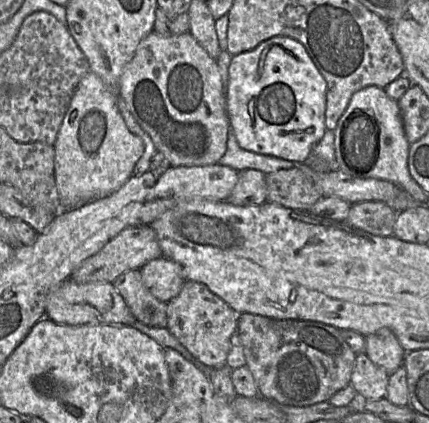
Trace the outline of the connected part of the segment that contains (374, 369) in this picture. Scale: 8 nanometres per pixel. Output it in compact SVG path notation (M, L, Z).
M357 354L351 376L351 385L358 395L357 401L377 401L386 398L390 374L374 364L366 354Z

